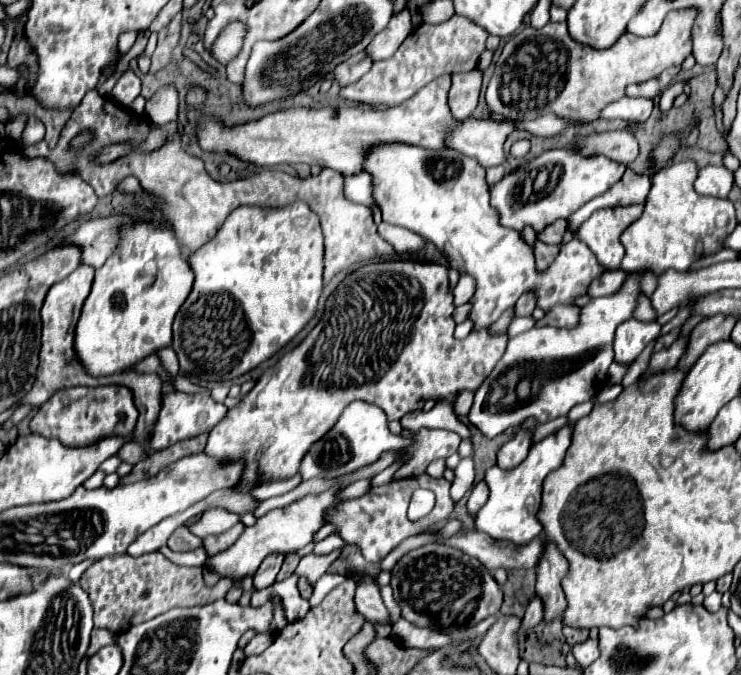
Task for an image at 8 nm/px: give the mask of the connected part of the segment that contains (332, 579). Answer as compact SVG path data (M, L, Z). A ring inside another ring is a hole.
M323 573L321 578L316 582L312 596L310 598L311 607L319 605L321 601L325 598L325 595L335 587L335 585L339 585L341 581L343 581L345 577L343 575L339 575L339 573Z

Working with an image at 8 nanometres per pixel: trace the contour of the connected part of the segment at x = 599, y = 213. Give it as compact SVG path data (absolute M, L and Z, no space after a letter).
M615 205L615 207L603 207L597 209L579 229L577 229L577 239L581 239L597 257L597 261L605 267L605 269L619 269L621 259L625 255L625 249L619 241L621 233L643 213L643 205Z

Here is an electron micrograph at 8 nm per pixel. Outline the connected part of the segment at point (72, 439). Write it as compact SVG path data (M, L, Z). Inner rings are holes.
M105 385L97 389L73 387L67 391L57 391L47 403L43 403L31 417L31 431L43 437L55 437L65 447L89 447L107 435L129 437L135 431L137 407L133 403L131 391L125 385ZM67 393L69 403L63 403Z

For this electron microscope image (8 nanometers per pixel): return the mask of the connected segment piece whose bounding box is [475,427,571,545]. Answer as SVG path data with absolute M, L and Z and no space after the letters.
M561 427L559 431L547 435L543 441L535 443L529 449L527 459L513 471L501 471L491 467L485 471L485 481L489 485L489 501L475 515L475 529L487 533L497 541L511 541L515 545L527 545L537 535L541 535L541 523L537 521L537 511L541 505L541 485L543 479L561 467L565 451L571 445L571 427Z

